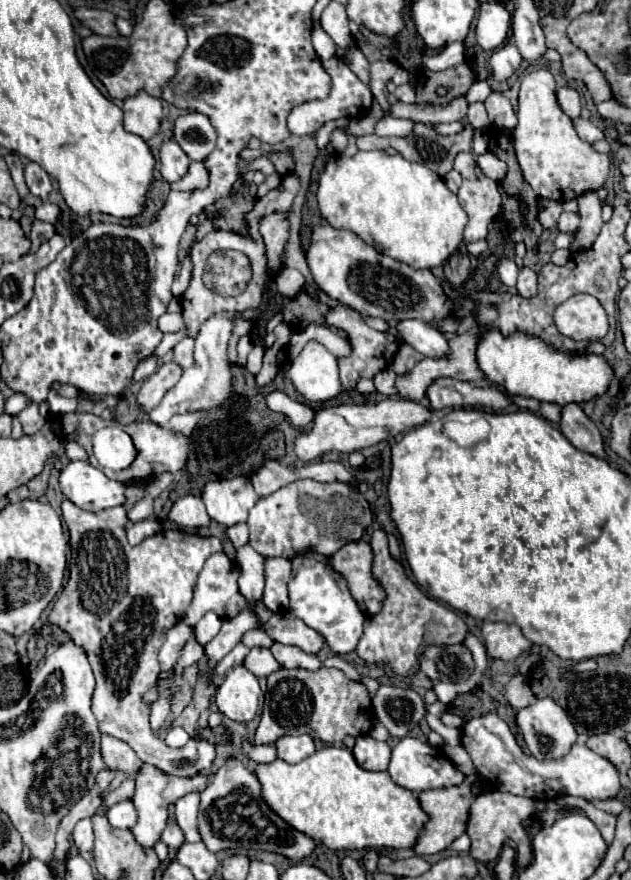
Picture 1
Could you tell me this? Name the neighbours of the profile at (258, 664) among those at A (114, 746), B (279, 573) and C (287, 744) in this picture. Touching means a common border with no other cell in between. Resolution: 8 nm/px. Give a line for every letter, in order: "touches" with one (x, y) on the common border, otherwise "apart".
A: apart
B: apart
C: apart

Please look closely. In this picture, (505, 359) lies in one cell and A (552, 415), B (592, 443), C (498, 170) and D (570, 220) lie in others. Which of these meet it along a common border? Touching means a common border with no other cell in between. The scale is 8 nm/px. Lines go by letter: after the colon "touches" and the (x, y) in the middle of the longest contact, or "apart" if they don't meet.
A: touches (551, 402)
B: touches (571, 402)
C: apart
D: apart

